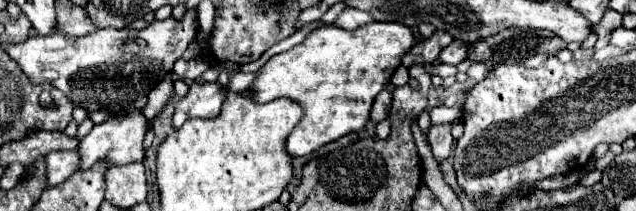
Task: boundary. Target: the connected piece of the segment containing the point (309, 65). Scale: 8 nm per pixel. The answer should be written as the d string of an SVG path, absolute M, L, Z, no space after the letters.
M373 22L353 32L335 24L313 30L301 44L271 56L249 86L249 100L263 104L273 98L289 98L303 108L303 118L285 140L289 156L305 156L319 146L349 132L357 132L369 120L373 98L389 82L401 64L401 56L415 44L409 26Z

